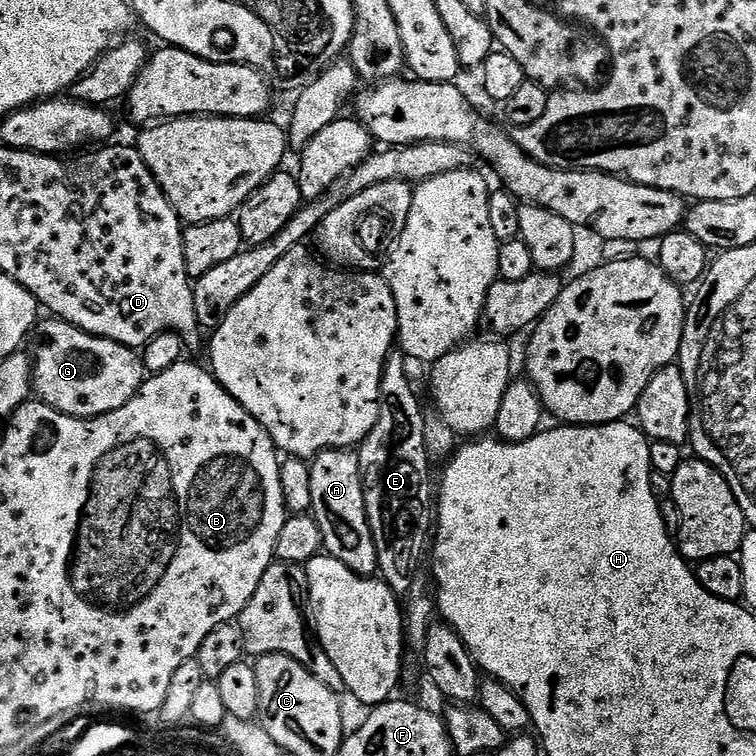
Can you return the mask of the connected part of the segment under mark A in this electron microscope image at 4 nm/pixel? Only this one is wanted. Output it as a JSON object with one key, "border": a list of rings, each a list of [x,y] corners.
{"border":[[[328,448],[313,456],[310,461],[310,498],[312,499],[311,516],[322,530],[323,551],[338,558],[354,574],[375,577],[378,572],[378,550],[374,550],[374,534],[370,534],[370,522],[366,518],[364,501],[364,479],[360,473],[360,457],[355,451],[346,448]]]}

